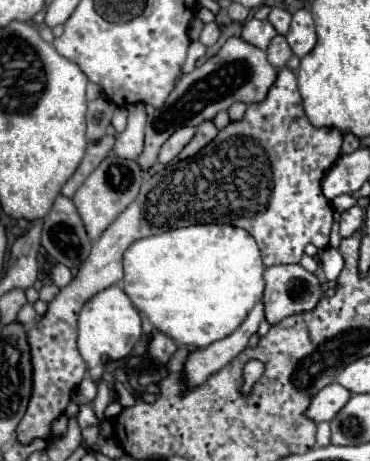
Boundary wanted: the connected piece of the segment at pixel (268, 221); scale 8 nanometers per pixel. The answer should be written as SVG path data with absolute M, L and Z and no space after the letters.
M283 68L275 84L271 86L267 98L259 104L249 104L245 118L241 122L231 122L227 128L219 132L215 140L211 140L199 154L187 160L173 160L167 168L153 174L149 180L141 184L137 198L117 216L117 220L101 234L101 238L93 244L89 258L81 264L77 276L61 288L61 292L49 302L45 316L27 330L27 342L31 348L31 364L33 364L33 392L27 404L27 412L17 426L17 442L29 444L37 438L49 440L53 422L65 414L67 404L71 402L73 392L81 384L81 378L87 372L85 360L77 350L77 316L83 304L95 296L97 292L121 282L123 278L123 252L135 242L151 234L161 234L171 228L185 228L193 224L231 224L247 230L255 242L259 244L263 264L295 264L303 256L303 248L307 244L315 244L317 248L325 248L329 244L329 234L333 226L333 206L321 192L319 180L323 172L337 160L341 148L341 132L337 128L313 128L307 120L301 104L301 96L297 90L295 72Z

